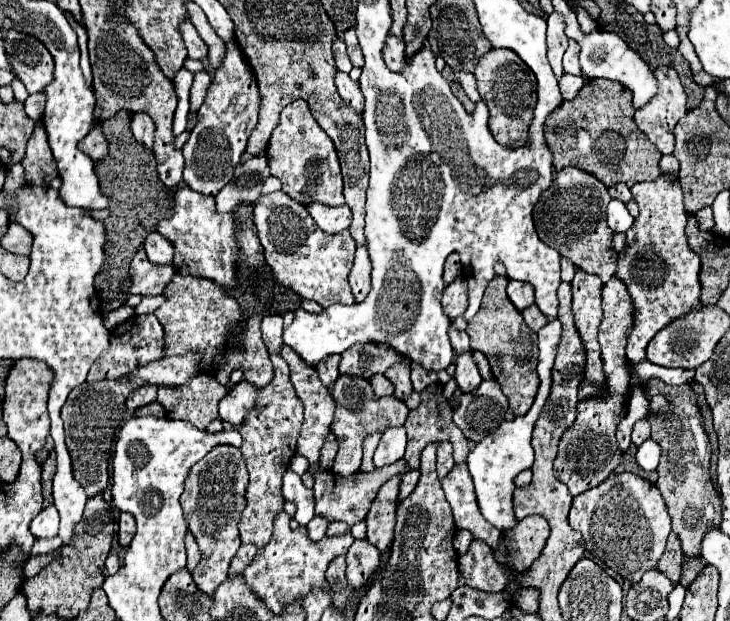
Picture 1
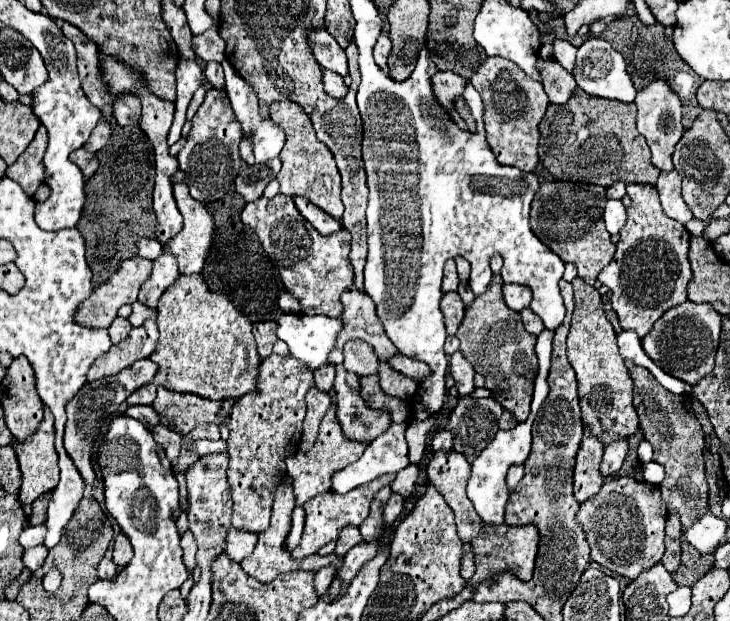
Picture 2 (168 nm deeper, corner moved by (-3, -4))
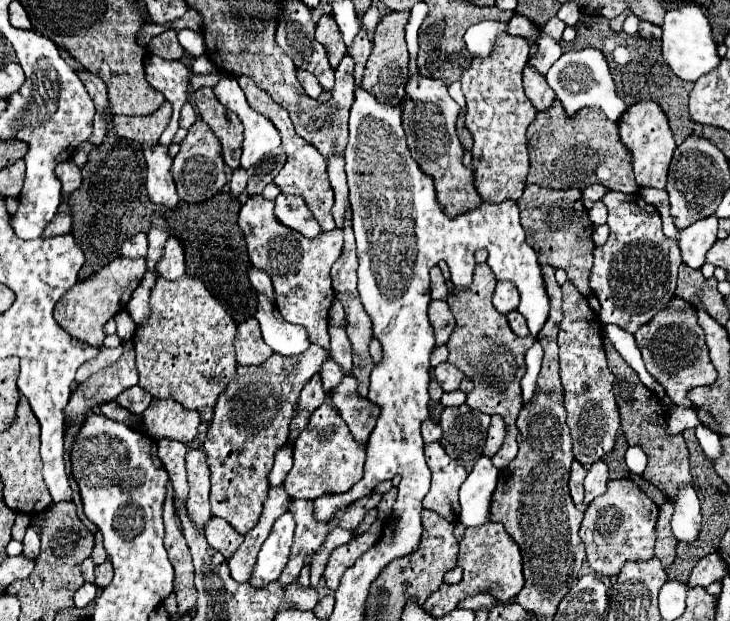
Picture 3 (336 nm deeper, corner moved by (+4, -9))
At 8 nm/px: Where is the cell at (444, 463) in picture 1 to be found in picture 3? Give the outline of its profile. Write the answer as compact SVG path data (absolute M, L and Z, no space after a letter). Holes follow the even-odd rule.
M427 417L427 421L423 421L423 425L421 425L421 435L423 435L423 441L425 441L425 443L439 441L439 439L441 439L441 427L435 425L435 423Z

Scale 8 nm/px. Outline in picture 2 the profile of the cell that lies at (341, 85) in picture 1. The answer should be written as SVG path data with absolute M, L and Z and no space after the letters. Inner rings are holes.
M324 70L324 90L332 98L338 98L338 100L342 100L348 94L348 86L344 84L342 76L338 76L338 74L330 72L330 70Z

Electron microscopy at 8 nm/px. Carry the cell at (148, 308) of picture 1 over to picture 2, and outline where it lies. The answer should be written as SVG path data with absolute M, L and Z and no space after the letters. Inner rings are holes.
M134 302L132 304L132 314L128 318L132 326L142 326L150 318L152 320L156 318L156 310L154 308L146 308L146 304L142 304L142 302Z

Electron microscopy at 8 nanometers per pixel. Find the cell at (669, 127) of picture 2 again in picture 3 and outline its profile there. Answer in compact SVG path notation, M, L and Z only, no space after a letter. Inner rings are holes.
M639 101L633 107L629 107L621 119L617 121L619 125L619 135L623 145L627 147L631 155L631 165L635 173L635 181L639 187L655 187L655 189L665 189L667 181L667 169L675 151L675 139L669 129L669 121L663 115L661 107L653 101Z

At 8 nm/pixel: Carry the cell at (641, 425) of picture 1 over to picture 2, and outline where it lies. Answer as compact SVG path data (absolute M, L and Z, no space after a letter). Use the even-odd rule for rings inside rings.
M574 278L572 286L576 308L568 332L568 360L578 380L582 420L584 424L592 426L592 434L602 438L604 444L610 444L614 440L632 436L640 428L638 414L632 404L634 382L624 364L624 358L618 352L616 332L606 318L600 292L594 286L586 284L582 278Z

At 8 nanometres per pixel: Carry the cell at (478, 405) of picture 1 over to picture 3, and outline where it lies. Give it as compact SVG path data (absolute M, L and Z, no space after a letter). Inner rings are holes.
M469 405L445 407L441 413L441 447L459 463L477 461L483 453L491 417Z

